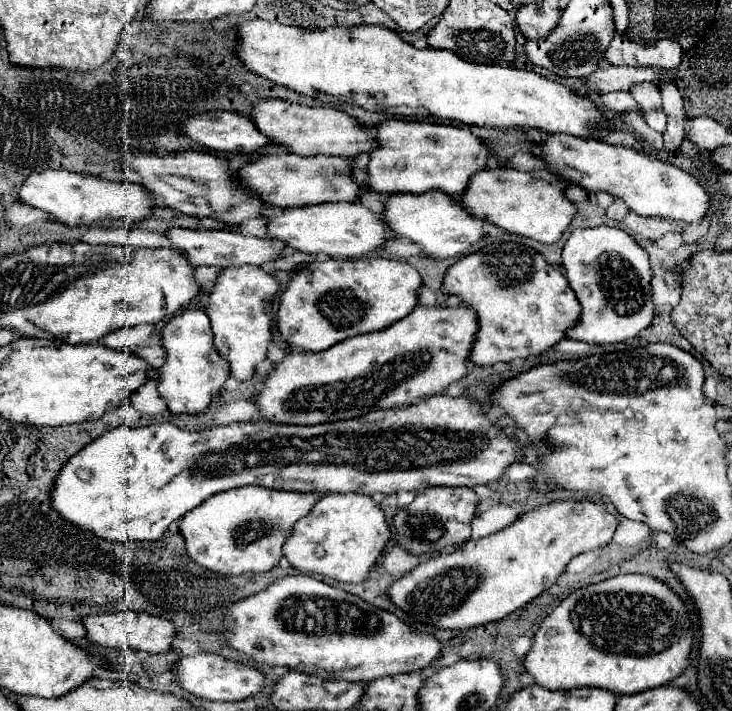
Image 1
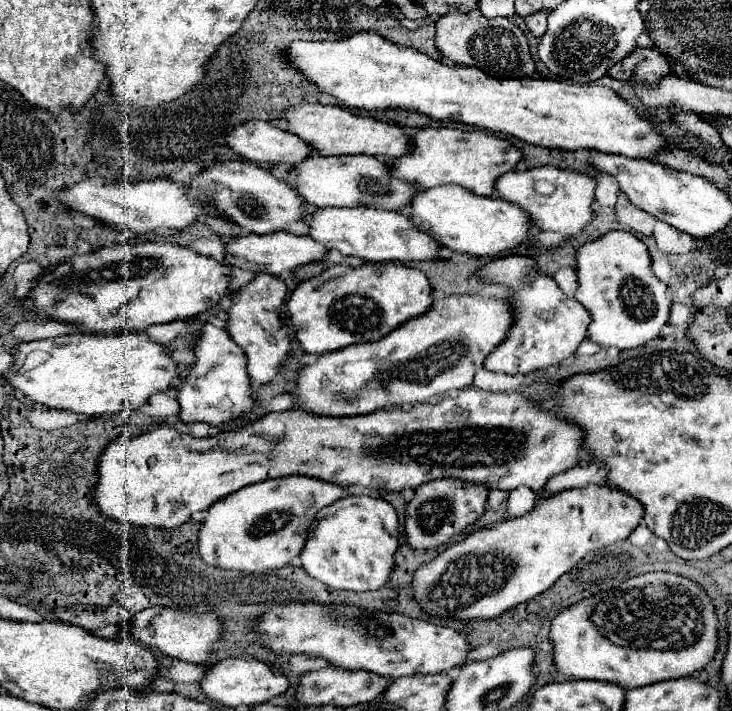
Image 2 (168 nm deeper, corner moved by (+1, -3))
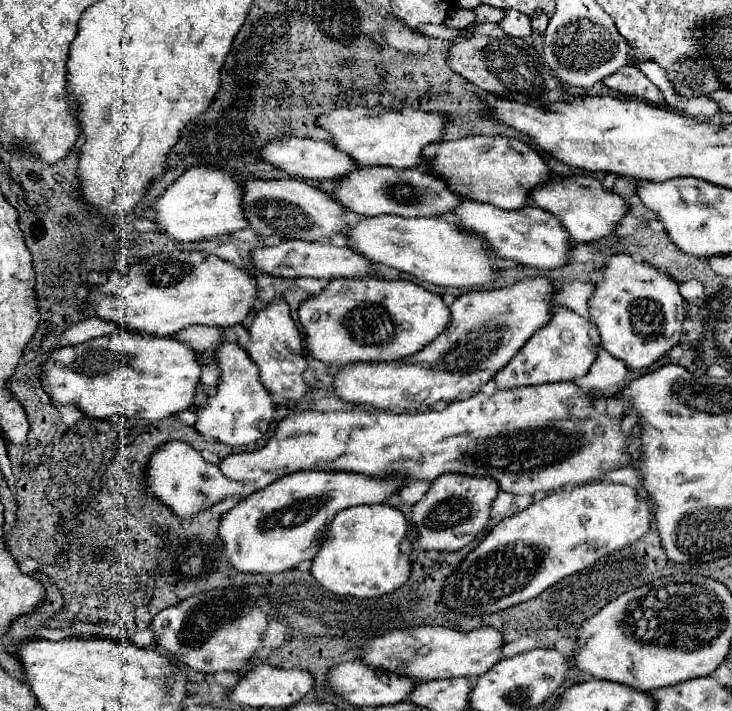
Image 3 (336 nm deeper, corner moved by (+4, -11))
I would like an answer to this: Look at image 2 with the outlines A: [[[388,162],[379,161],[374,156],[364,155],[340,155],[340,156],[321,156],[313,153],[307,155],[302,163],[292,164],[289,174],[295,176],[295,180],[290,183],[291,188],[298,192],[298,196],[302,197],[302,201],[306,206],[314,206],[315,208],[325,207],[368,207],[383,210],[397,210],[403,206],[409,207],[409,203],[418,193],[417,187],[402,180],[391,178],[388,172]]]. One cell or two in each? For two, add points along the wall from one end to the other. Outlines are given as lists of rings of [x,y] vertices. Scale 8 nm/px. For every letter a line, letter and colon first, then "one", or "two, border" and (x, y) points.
A: one

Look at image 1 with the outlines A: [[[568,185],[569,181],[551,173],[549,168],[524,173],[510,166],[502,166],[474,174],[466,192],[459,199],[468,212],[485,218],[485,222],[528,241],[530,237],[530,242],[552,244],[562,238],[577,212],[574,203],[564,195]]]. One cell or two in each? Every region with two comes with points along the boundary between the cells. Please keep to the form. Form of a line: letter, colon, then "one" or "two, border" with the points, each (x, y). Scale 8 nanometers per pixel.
A: one

